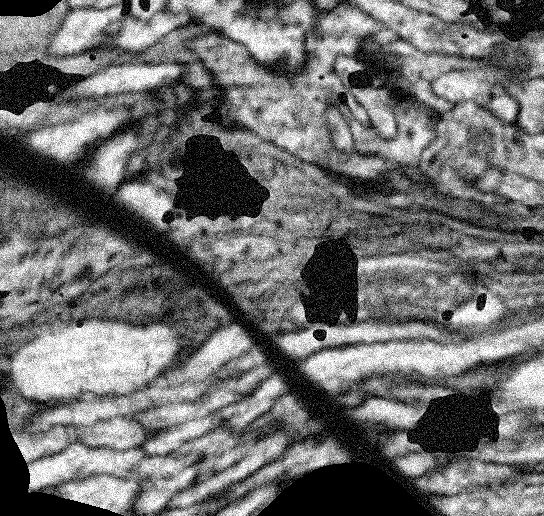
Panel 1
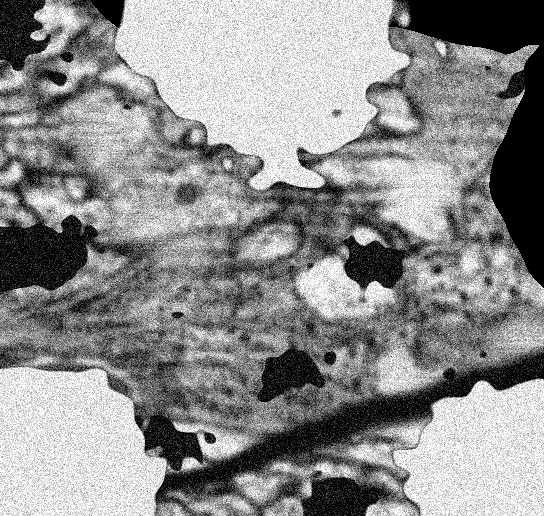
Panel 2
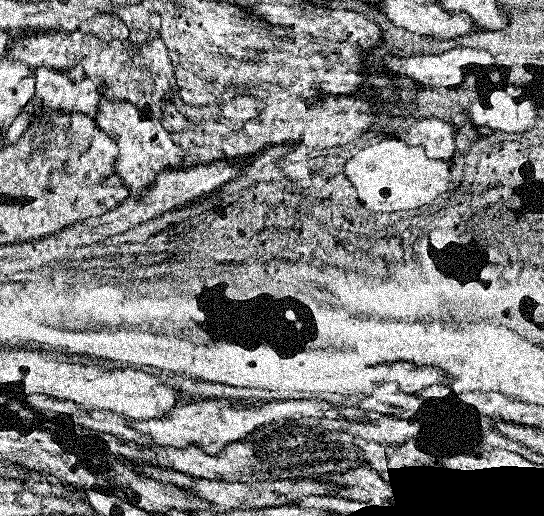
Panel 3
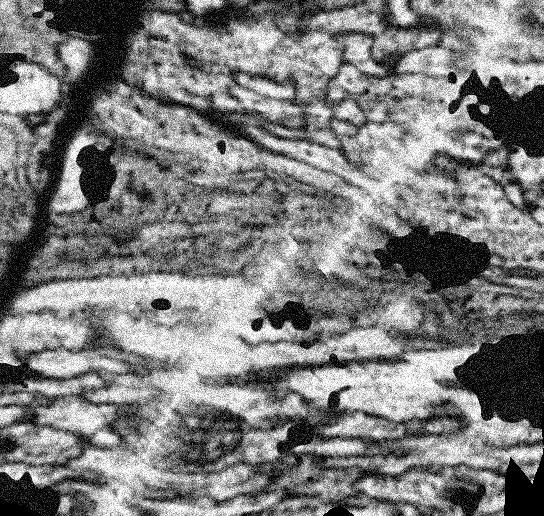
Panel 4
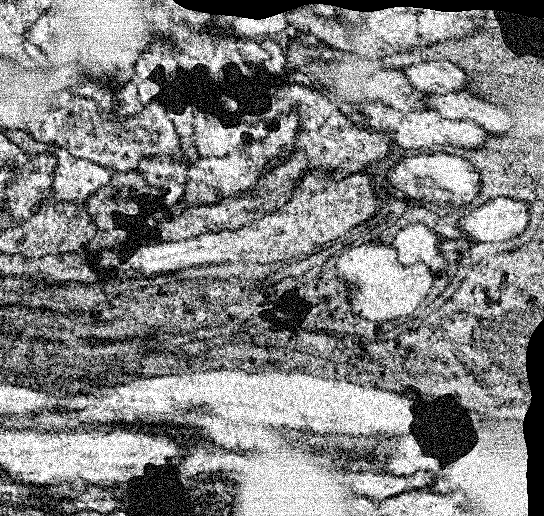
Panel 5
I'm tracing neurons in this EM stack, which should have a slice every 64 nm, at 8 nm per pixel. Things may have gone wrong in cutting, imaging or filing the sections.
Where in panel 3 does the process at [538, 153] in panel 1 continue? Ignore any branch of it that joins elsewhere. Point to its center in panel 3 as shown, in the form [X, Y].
[57, 170]

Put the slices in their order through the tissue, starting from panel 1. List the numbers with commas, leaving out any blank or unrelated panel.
1, 2, 3, 4, 5

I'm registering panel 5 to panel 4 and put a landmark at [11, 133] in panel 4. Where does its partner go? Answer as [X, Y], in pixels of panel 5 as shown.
[473, 255]

